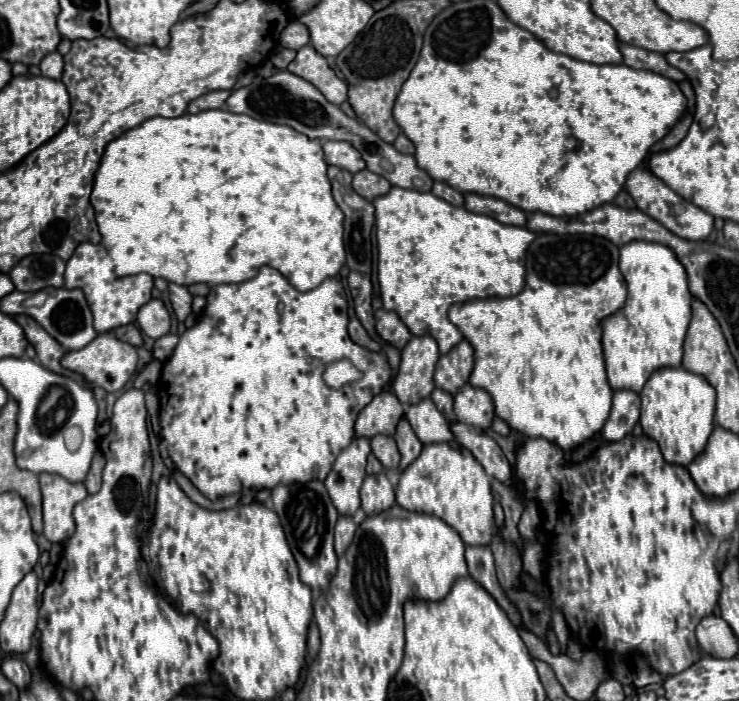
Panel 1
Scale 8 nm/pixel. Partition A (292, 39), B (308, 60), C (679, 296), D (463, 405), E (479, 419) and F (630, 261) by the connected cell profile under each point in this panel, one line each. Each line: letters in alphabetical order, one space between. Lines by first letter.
A
B
C F
D E

